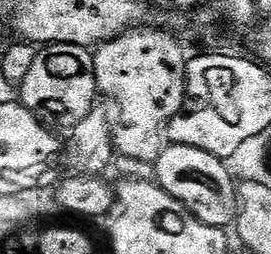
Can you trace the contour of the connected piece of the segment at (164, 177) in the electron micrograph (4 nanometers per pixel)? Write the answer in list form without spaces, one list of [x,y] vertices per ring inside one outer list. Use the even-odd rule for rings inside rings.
[[[167,145],[154,163],[154,176],[168,196],[172,196],[192,216],[209,226],[229,227],[238,217],[238,192],[236,178],[230,175],[225,161],[200,148]]]

